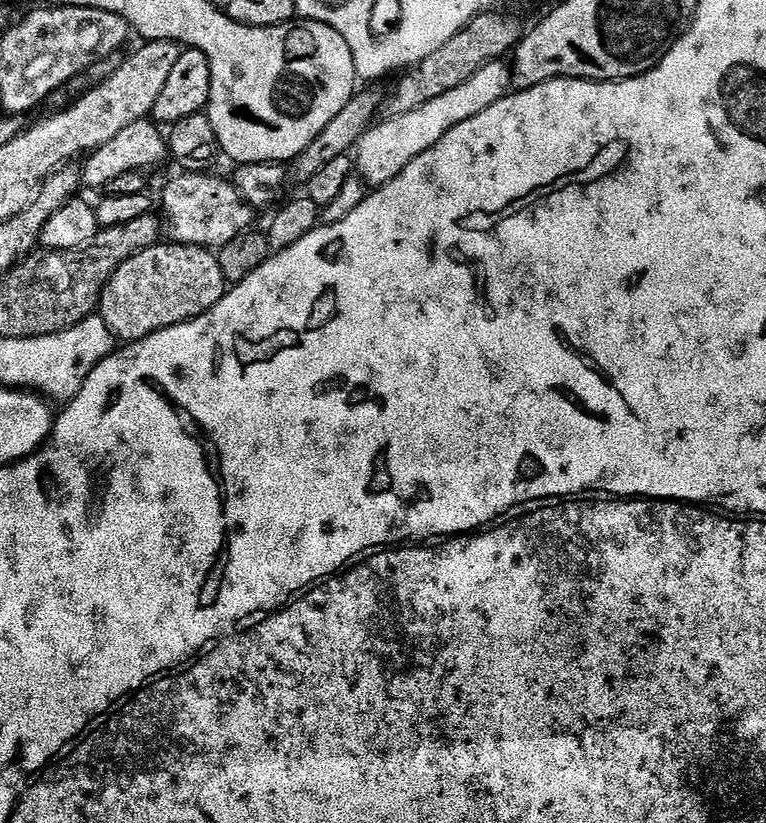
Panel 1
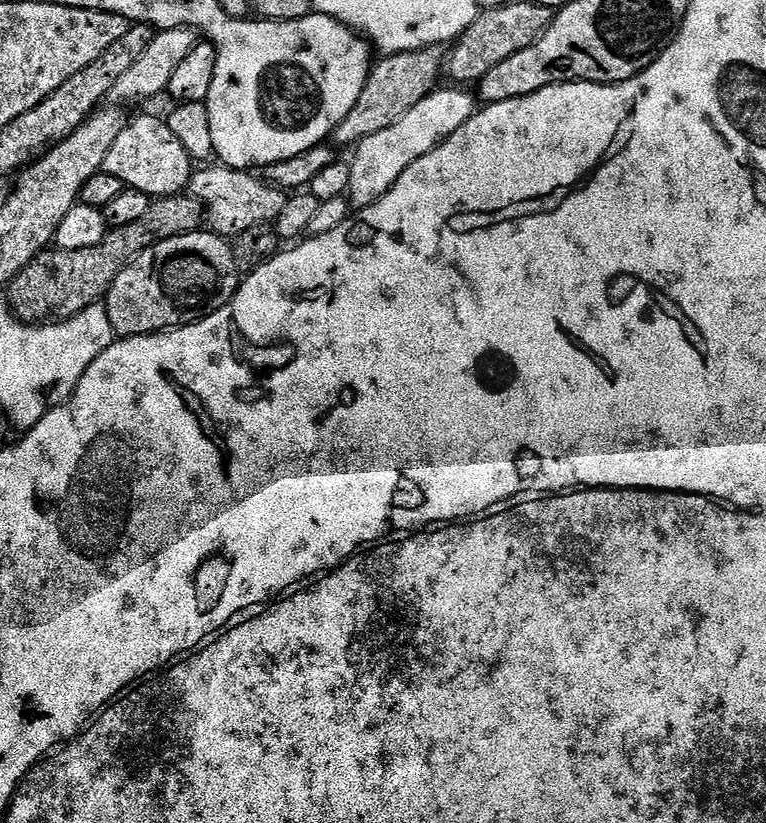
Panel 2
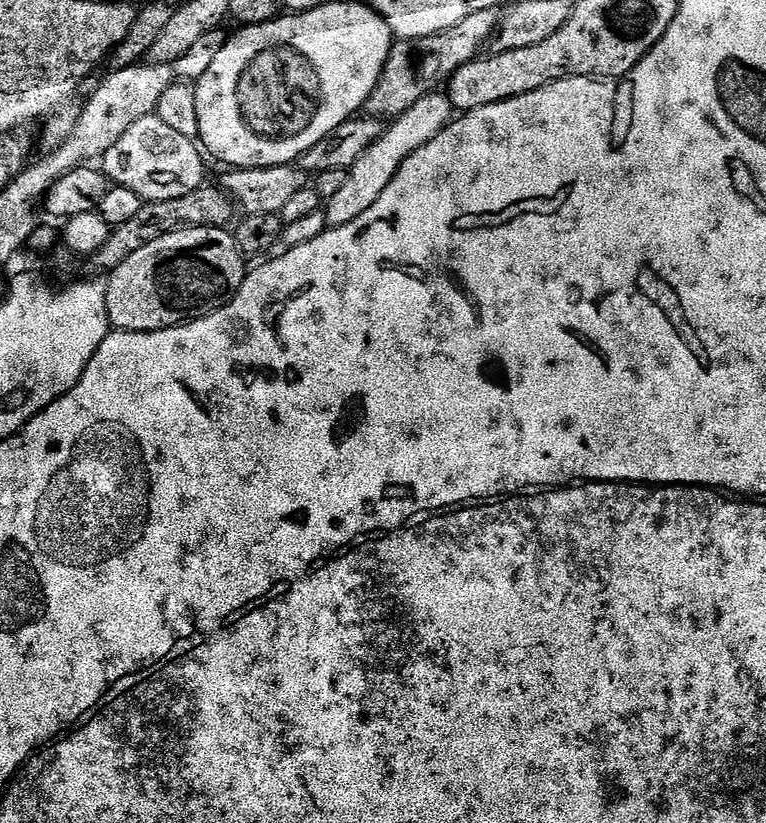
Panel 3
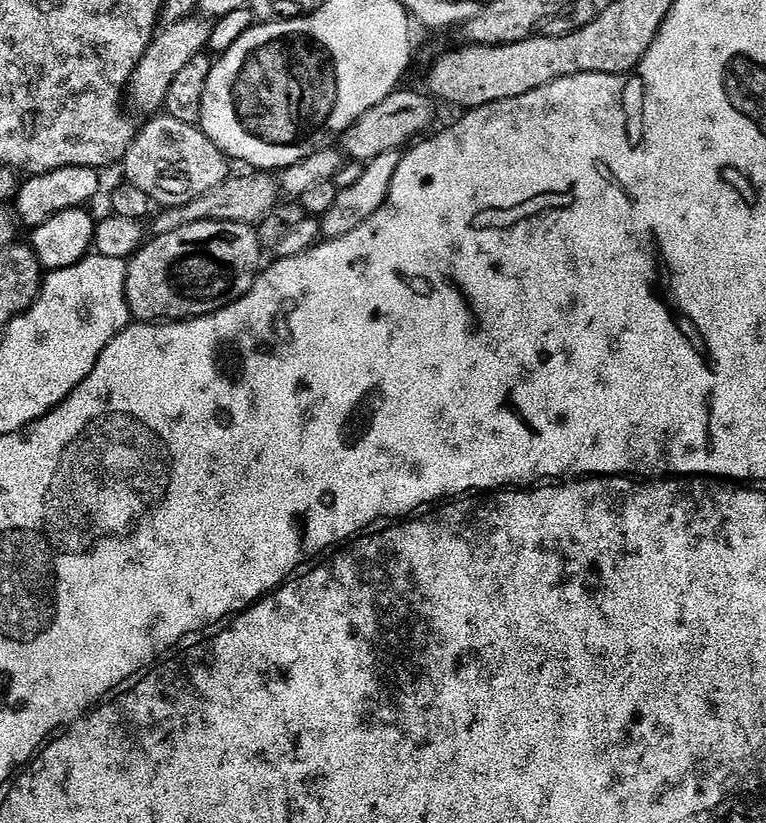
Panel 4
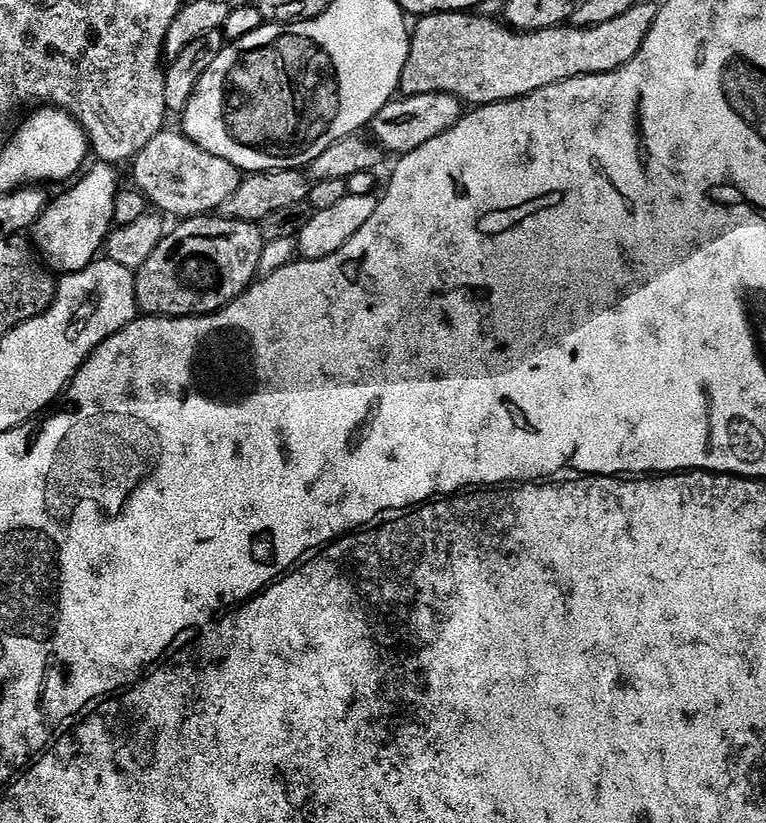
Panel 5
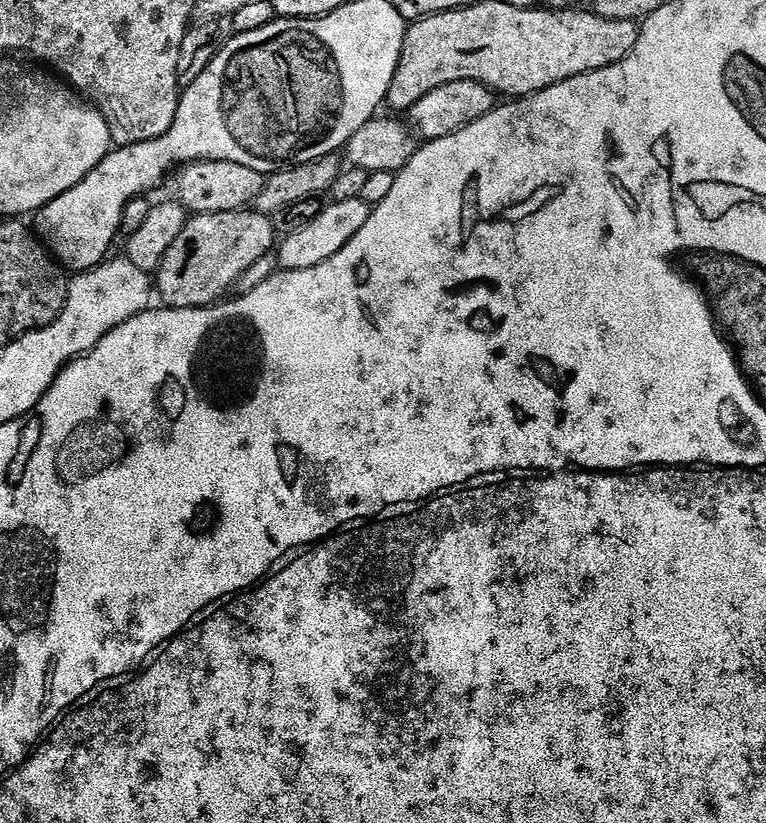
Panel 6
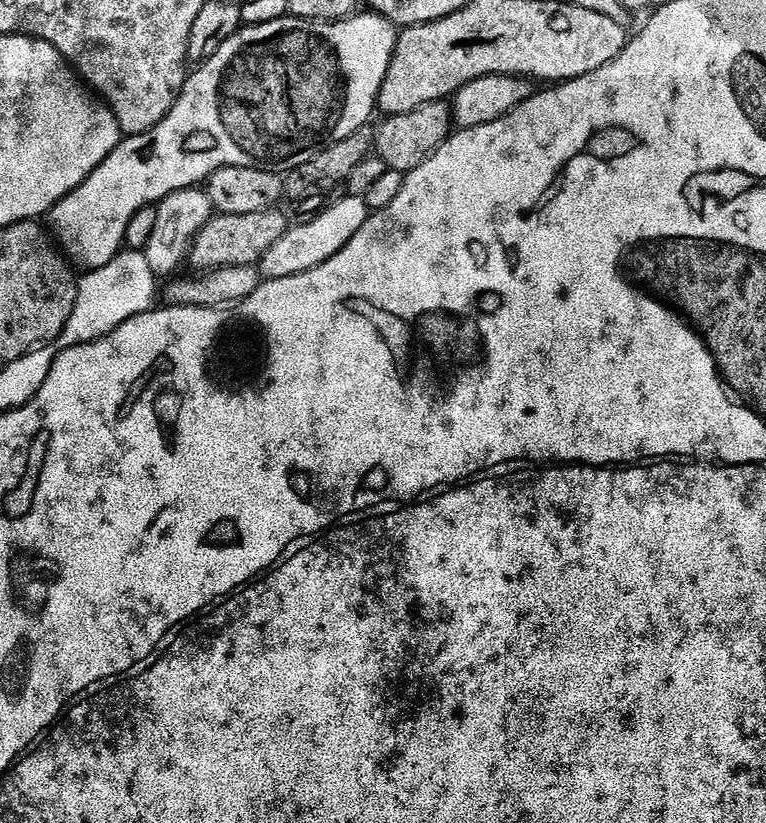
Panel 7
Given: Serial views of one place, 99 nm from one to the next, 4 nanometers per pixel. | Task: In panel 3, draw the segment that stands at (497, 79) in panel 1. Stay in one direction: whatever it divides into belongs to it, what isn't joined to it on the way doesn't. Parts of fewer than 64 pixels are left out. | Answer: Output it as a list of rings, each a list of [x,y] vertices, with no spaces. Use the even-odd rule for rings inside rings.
[[[437,90],[422,98],[422,102],[414,102],[406,114],[396,117],[387,125],[386,131],[358,162],[348,172],[345,185],[338,194],[327,197],[326,215],[328,217],[329,228],[346,226],[354,222],[354,218],[362,218],[378,198],[382,198],[382,190],[390,186],[390,182],[398,174],[398,170],[422,146],[426,146],[432,139],[440,133],[443,128],[447,128],[454,119],[454,109],[451,100],[443,91]]]

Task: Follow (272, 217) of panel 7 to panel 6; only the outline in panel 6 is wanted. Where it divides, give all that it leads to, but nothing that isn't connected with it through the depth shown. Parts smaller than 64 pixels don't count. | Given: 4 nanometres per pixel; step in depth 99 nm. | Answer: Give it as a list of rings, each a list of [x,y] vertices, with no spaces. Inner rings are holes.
[[[255,210],[239,212],[202,212],[193,215],[184,228],[174,238],[170,250],[160,260],[160,266],[154,273],[154,288],[169,308],[206,308],[222,297],[231,287],[234,288],[242,274],[258,262],[258,258],[269,255],[277,243],[278,233],[272,224],[272,216]]]

